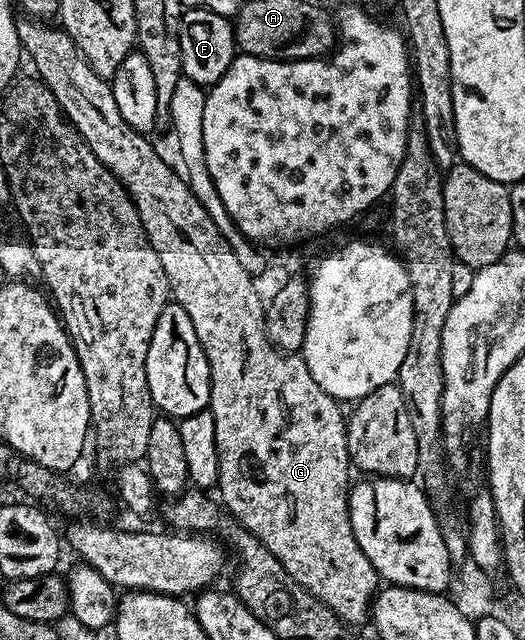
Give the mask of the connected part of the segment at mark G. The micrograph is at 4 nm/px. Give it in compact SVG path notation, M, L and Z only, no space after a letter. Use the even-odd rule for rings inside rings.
M20 16L16 18L16 31L20 37L23 53L27 57L28 54L32 57L32 62L36 65L37 70L35 70L35 73L47 84L50 92L54 92L64 117L80 133L82 140L90 148L90 152L94 152L94 156L98 156L102 165L124 185L125 192L132 197L138 216L142 220L142 228L146 232L154 252L158 252L158 260L162 260L162 268L166 268L166 280L171 297L182 308L186 308L186 316L190 316L190 324L194 324L194 332L198 332L198 340L202 344L202 352L206 356L210 368L210 384L212 385L210 409L214 416L218 468L220 469L218 479L220 494L218 493L218 498L223 509L235 518L241 526L245 526L278 559L282 568L286 568L286 572L292 577L292 581L297 582L299 586L306 587L314 596L318 596L318 600L322 600L322 604L330 607L342 621L349 624L367 623L370 618L372 600L378 593L382 579L376 573L374 564L370 564L370 560L366 560L366 552L362 552L362 548L358 548L358 540L354 540L354 532L350 524L350 512L348 511L348 492L350 489L350 481L348 482L348 470L350 471L348 428L345 411L340 411L341 403L337 399L331 398L318 384L318 380L314 380L314 376L310 376L310 368L306 368L300 354L284 354L273 346L272 341L268 338L268 329L264 327L266 302L265 299L260 299L260 294L256 291L255 284L252 283L253 275L240 263L234 248L230 248L230 244L226 244L226 236L222 236L222 232L218 232L218 224L214 224L214 220L210 220L210 212L206 212L206 208L202 208L198 196L194 196L194 192L188 187L187 181L179 173L176 175L168 167L167 160L144 139L147 137L141 131L130 128L130 124L126 124L126 120L122 120L122 112L118 112L118 103L114 101L114 92L109 79L98 76L98 72L94 72L94 68L90 68L90 64L74 44L74 40L70 40L68 33L59 25L40 21L39 18Z

